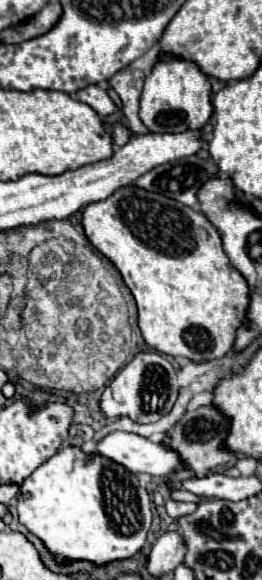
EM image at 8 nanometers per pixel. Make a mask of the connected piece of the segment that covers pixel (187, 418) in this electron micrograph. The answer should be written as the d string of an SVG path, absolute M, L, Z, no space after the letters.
M203 406L193 412L185 412L181 416L181 420L169 430L167 446L171 446L171 450L175 450L179 454L179 458L183 458L183 462L187 462L187 468L197 478L203 478L207 474L225 472L235 466L235 462L237 462L235 454L231 454L223 448L225 436L227 436L227 420L213 406Z

